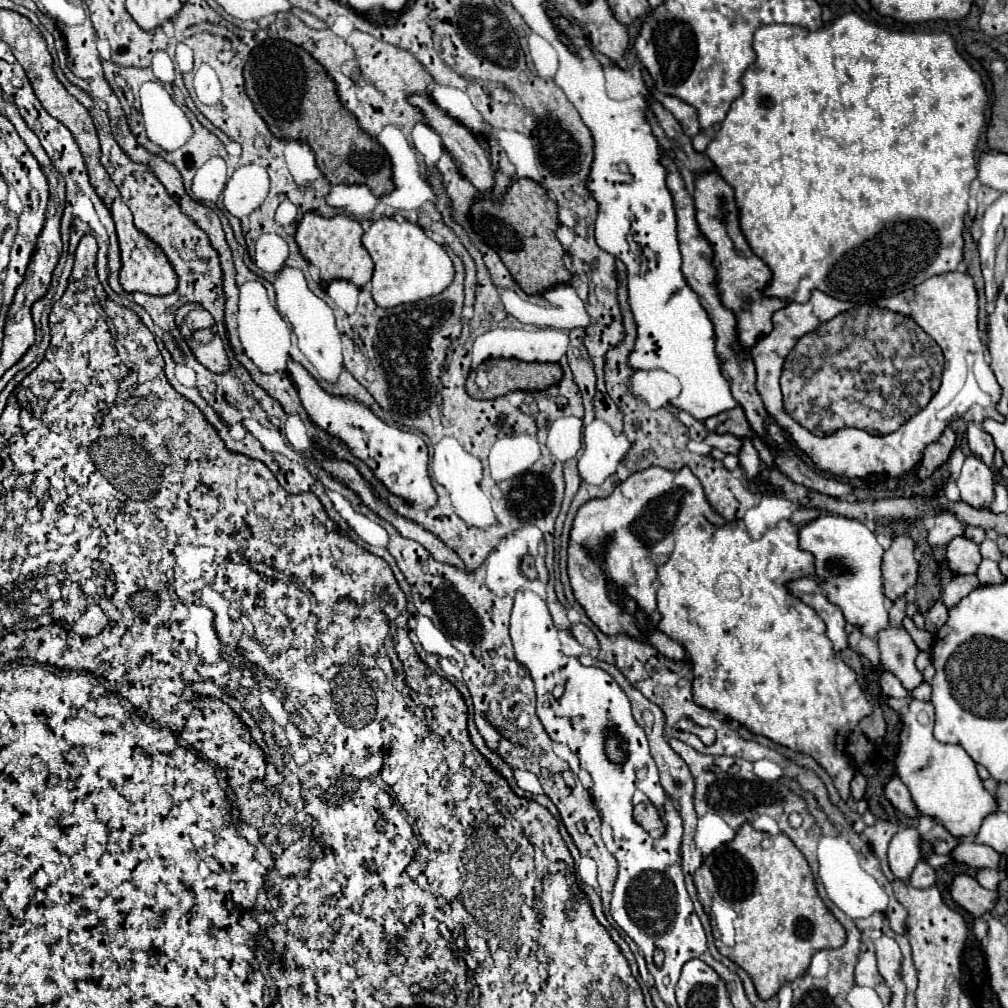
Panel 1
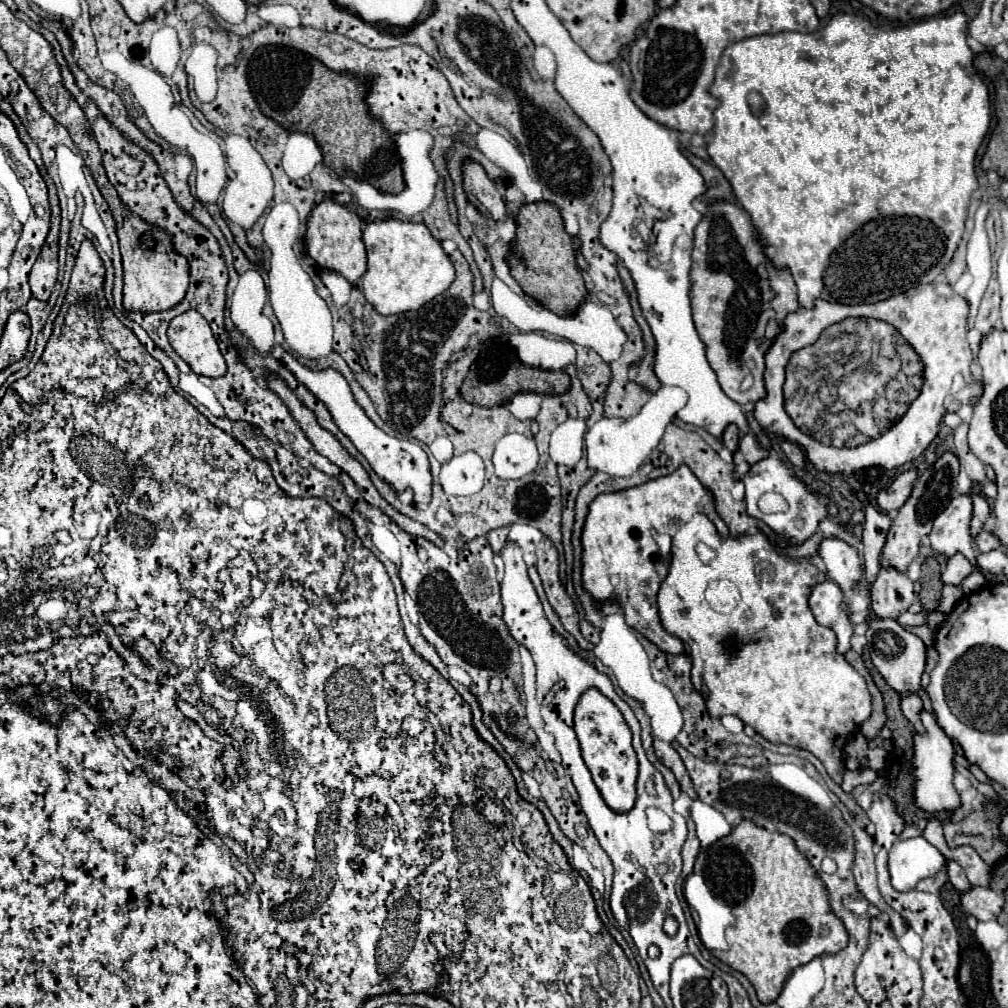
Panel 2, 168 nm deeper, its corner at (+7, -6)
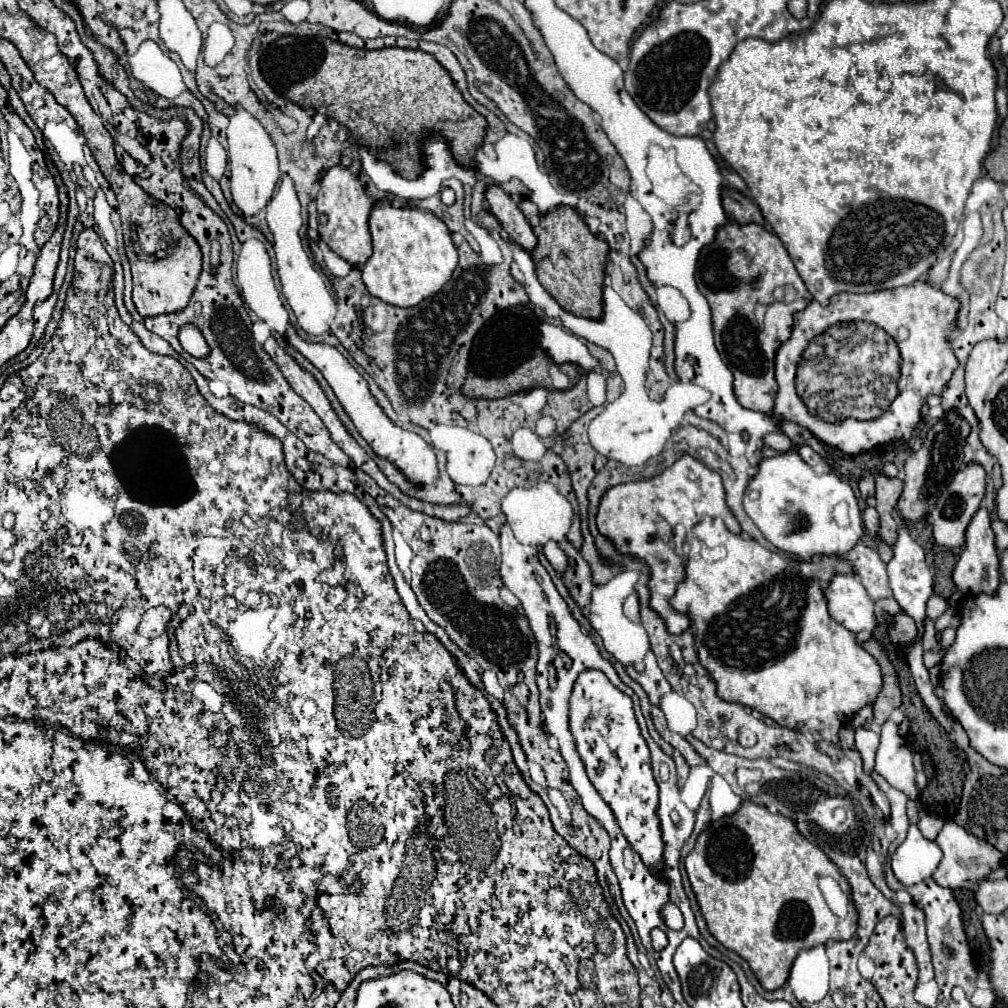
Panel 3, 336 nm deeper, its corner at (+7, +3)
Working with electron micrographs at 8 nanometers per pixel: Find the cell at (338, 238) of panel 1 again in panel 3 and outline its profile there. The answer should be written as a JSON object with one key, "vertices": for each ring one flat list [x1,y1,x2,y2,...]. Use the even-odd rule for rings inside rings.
{"vertices":[[342,165,330,167,320,181,320,191,316,195,316,209,320,215,318,233,320,239,350,265,362,265,372,255,370,231,368,231,368,215,372,211,372,201,366,197,360,179]]}

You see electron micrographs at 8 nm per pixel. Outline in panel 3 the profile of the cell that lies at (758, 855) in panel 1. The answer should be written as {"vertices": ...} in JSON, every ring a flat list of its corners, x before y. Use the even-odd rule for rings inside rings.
{"vertices":[[744,801,734,815,708,825,700,833,696,847,686,857,686,871,708,931,726,949,746,959,766,991,780,989,786,983,792,961,802,949,824,945,830,939,844,941,856,931,858,917,854,907,850,907,846,917,838,917,832,913,818,889,818,879,826,875,834,877,838,883,846,883,836,865,816,845,804,839,790,819,778,813,772,815,766,807,752,801]]}

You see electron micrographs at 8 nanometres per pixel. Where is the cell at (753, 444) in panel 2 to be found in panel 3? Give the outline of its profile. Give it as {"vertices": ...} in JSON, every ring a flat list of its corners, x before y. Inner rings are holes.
{"vertices":[[770,433,770,435,766,435,764,445,770,447,770,449,776,449,776,451,788,451,792,441,786,435,782,435,782,433]]}

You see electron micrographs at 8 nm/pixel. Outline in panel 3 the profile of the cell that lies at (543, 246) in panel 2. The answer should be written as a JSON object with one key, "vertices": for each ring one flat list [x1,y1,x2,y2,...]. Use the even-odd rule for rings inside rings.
{"vertices":[[560,205,556,211,540,215,538,227,534,227,538,245,530,251,540,285,558,301,558,305,578,317,598,319,602,315,602,281,604,261,608,255,608,243,588,231,584,219,576,209],[596,253,596,255,594,255]]}

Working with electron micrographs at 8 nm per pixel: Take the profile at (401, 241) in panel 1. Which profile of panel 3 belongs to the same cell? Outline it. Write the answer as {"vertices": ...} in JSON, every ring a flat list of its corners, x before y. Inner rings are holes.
{"vertices":[[374,207,368,219,374,253,360,267,370,295,396,307,414,307,444,287,458,265,446,225,432,213,408,207]]}

